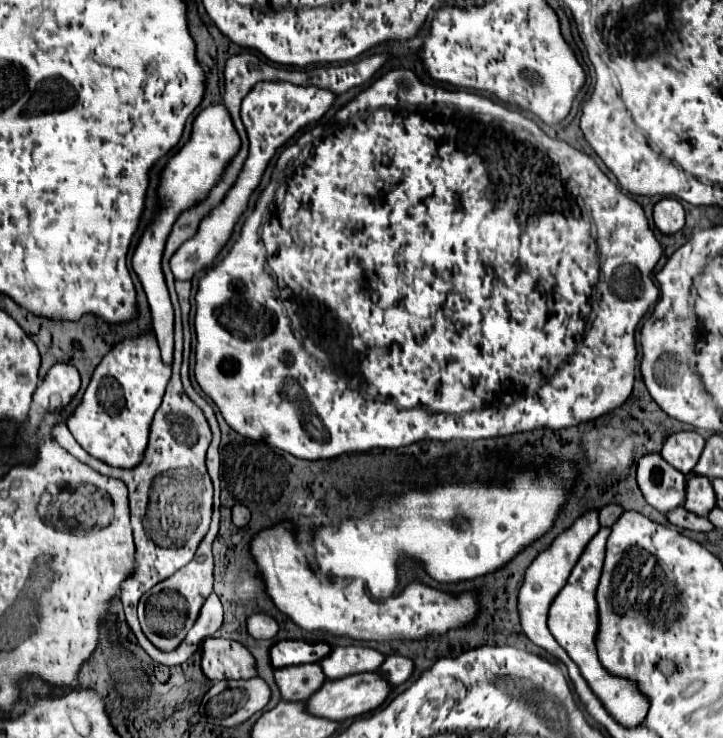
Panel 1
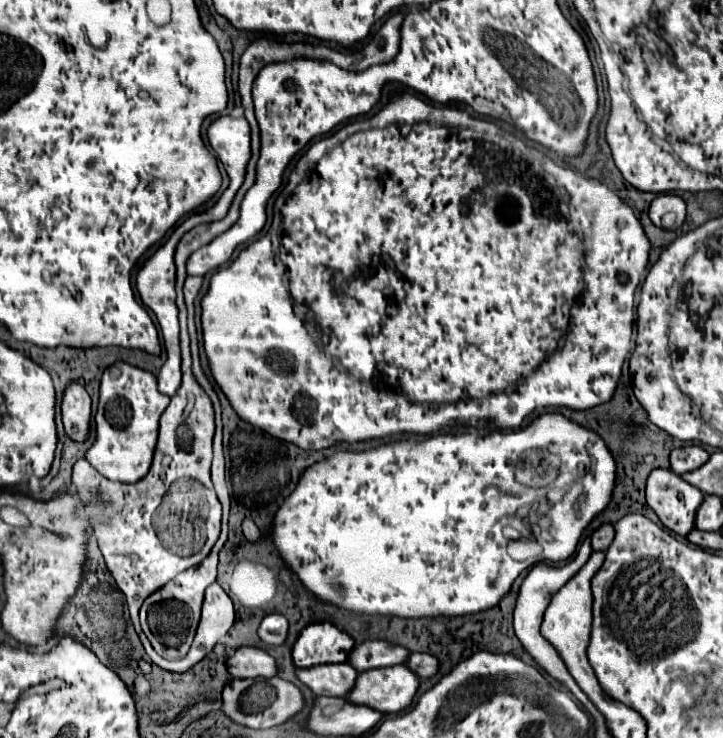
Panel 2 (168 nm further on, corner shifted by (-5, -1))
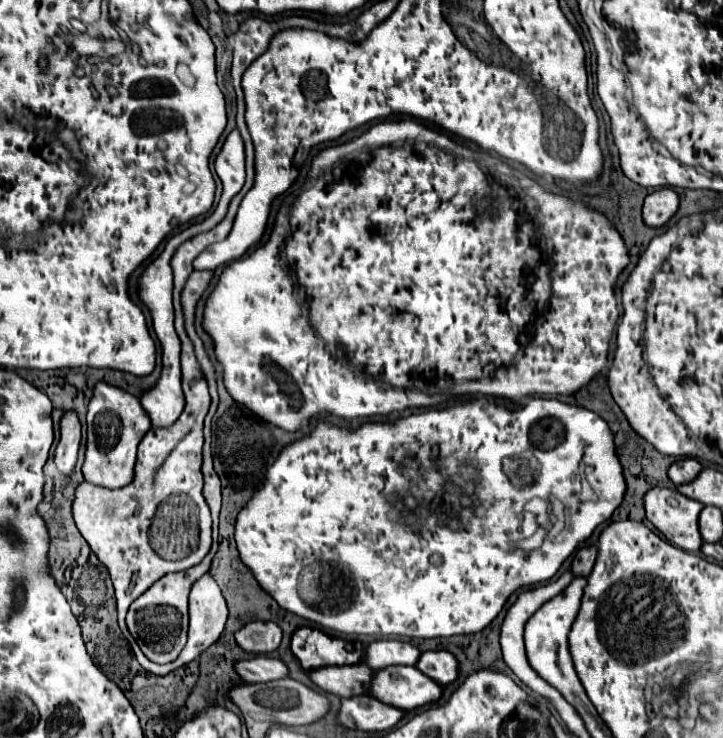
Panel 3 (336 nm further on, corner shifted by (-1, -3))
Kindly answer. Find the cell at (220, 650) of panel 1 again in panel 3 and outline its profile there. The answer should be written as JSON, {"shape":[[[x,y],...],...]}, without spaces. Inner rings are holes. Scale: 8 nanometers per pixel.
{"shape":[[[257,656],[251,660],[241,660],[235,664],[235,672],[243,682],[271,682],[287,676],[287,666],[269,656]]]}

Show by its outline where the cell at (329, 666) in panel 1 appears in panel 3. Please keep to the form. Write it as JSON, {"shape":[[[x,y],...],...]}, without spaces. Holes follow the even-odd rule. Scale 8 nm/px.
{"shape":[[[375,640],[367,646],[363,662],[373,670],[381,670],[387,666],[403,664],[403,666],[415,666],[419,660],[419,650],[411,646],[409,642],[401,640]]]}

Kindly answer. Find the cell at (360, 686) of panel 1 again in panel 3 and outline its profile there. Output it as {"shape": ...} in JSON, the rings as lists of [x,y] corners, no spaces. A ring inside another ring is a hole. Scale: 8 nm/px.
{"shape":[[[387,666],[373,674],[369,694],[383,704],[413,710],[435,702],[441,696],[441,686],[415,666]]]}

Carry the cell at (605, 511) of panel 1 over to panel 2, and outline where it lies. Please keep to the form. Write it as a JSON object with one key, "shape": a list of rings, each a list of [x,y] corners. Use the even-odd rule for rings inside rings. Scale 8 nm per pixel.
{"shape":[[[603,524],[599,530],[595,530],[595,532],[591,534],[591,548],[593,548],[595,552],[597,552],[597,550],[605,552],[605,550],[609,548],[609,544],[613,542],[613,536],[615,536],[613,526],[611,526],[611,524]]]}

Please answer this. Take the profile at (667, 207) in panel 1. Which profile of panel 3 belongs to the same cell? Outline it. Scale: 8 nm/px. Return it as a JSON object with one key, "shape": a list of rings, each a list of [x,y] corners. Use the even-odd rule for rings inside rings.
{"shape":[[[671,188],[655,190],[645,198],[643,220],[647,226],[653,228],[665,226],[677,212],[677,208],[679,208],[679,196]]]}

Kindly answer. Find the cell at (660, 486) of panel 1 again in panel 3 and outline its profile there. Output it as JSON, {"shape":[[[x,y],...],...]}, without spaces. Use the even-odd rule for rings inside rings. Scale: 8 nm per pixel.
{"shape":[[[655,486],[645,494],[647,520],[675,546],[699,552],[703,540],[697,528],[697,518],[703,508],[697,500],[691,500],[675,488]]]}

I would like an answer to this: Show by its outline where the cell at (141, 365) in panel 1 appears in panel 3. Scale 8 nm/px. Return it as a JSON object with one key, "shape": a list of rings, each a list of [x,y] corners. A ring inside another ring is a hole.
{"shape":[[[103,380],[97,382],[87,410],[87,452],[83,464],[85,480],[105,488],[123,488],[131,484],[135,476],[137,446],[149,428],[149,414],[143,410],[137,396]]]}

